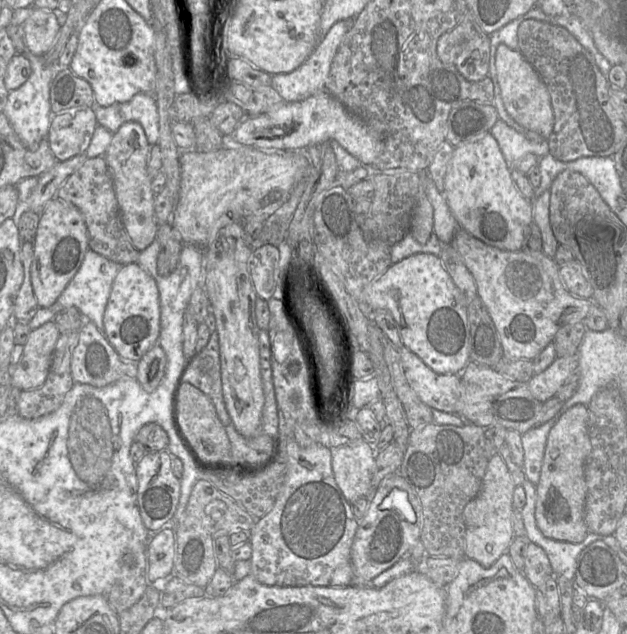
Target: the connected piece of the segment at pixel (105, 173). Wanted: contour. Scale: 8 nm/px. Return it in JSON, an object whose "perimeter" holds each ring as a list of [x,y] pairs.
{"perimeter":[[[104,156],[87,158],[59,187],[56,196],[73,204],[84,217],[89,249],[120,265],[137,262],[139,252],[121,220],[112,177]]]}

